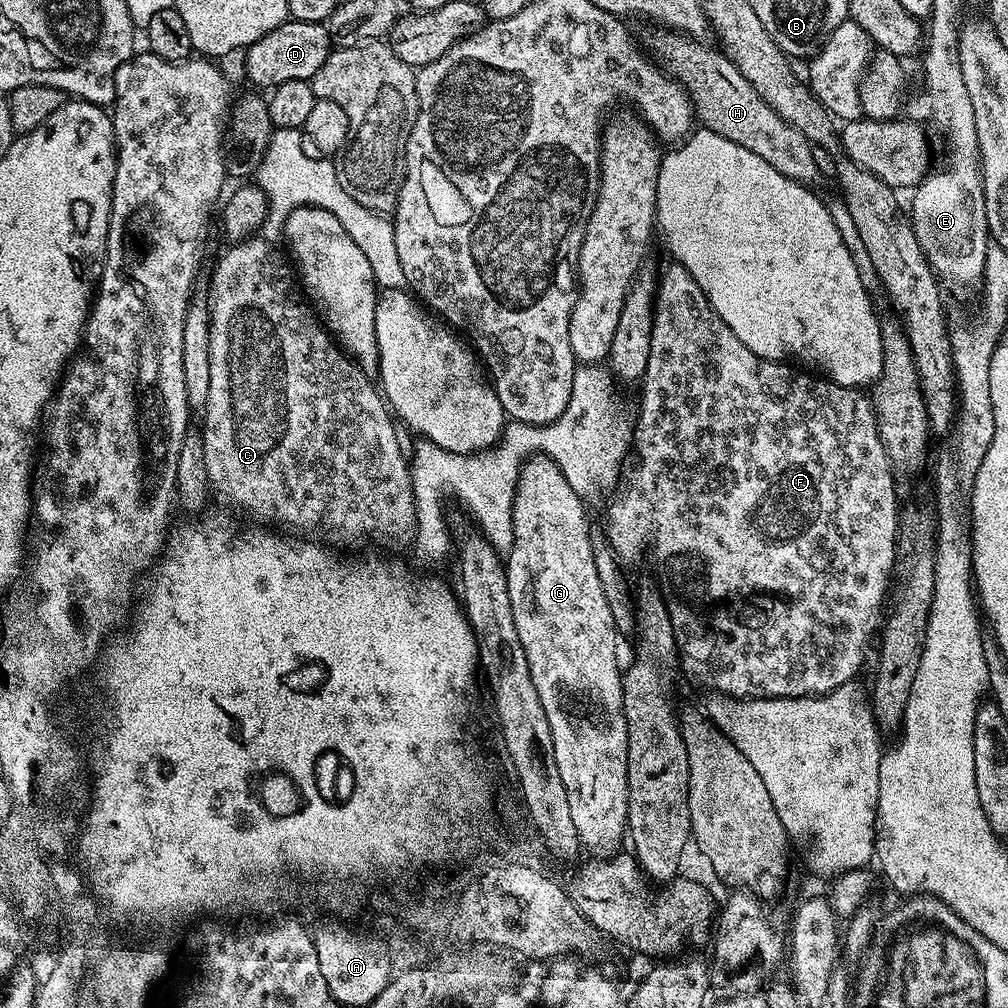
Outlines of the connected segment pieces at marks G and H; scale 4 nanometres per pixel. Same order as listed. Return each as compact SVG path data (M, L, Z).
M533 454L525 460L516 479L516 493L512 495L512 547L506 553L506 569L510 605L514 614L514 625L518 632L518 639L526 654L529 663L530 678L541 699L542 708L546 712L546 719L550 724L550 733L553 738L554 761L558 766L559 777L562 778L563 789L566 790L567 805L570 806L570 815L573 818L574 830L577 831L579 847L588 851L589 857L606 860L621 851L620 843L625 843L627 822L627 742L626 717L623 714L622 694L623 682L622 663L616 657L616 636L618 629L614 622L614 614L610 614L610 602L606 602L606 590L602 590L602 578L598 578L598 566L594 566L594 550L592 541L594 534L588 530L588 516L584 513L585 501L570 486L570 482L562 474L562 470L549 456Z
M663 26L657 27L655 30L657 32L649 38L648 45L646 44L647 51L663 65L668 75L673 76L687 90L688 97L692 100L695 119L703 127L710 129L714 134L722 134L722 138L730 138L730 142L738 142L738 146L746 146L746 150L750 150L750 154L758 154L758 158L770 162L770 166L774 166L774 170L778 170L778 174L782 174L794 182L805 186L816 186L816 183L821 183L822 177L812 153L814 145L802 134L802 130L790 126L790 122L783 120L760 97L758 90L754 90L754 86L750 86L750 82L746 82L746 78L730 57L723 51L715 52L714 49L707 48L699 39L673 32Z

